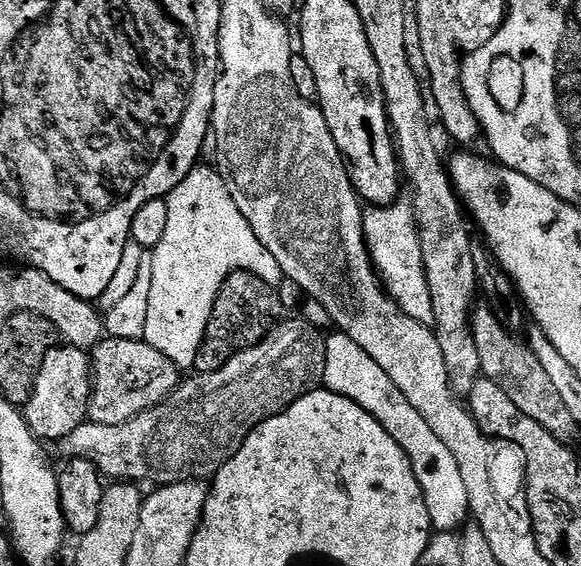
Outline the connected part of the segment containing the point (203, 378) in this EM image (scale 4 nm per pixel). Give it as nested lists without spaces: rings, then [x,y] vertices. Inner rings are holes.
[[[288,320],[278,323],[276,328],[270,330],[263,342],[235,354],[235,358],[231,358],[227,366],[214,372],[193,374],[190,380],[182,379],[177,389],[161,404],[143,410],[138,416],[119,426],[81,423],[60,441],[59,448],[66,452],[66,457],[89,460],[100,470],[102,477],[113,482],[146,480],[153,484],[149,486],[164,486],[188,480],[212,481],[217,471],[239,450],[239,446],[243,446],[251,430],[267,422],[267,418],[275,418],[307,393],[318,391],[322,387],[325,378],[323,336],[305,320]]]

